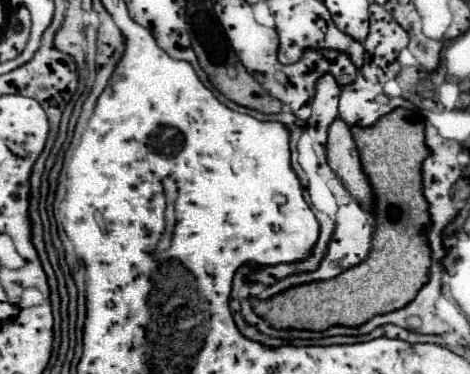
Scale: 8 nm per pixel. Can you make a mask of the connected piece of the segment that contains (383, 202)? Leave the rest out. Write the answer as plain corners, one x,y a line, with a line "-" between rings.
397,108
383,118
377,120
377,124
361,128
353,126
351,128
359,156
361,156
361,168
365,170
369,184
373,186
373,202
375,208
371,210
373,214
373,242
371,242
371,252
367,254
365,262
341,272
337,278
331,280
317,280
309,284
299,284
293,288
287,288
267,300
255,298
253,310
267,320
273,328
299,328
299,330
327,330
329,326
341,324
341,326
361,326
369,318
377,314
387,314
393,310
403,308
407,302
415,298
419,288
427,282
427,270
431,264
429,256
429,246
425,236
421,234
421,228
429,224
429,214
427,214
427,202
421,192
421,162
429,154
425,142
423,142
423,116
415,110
405,110

